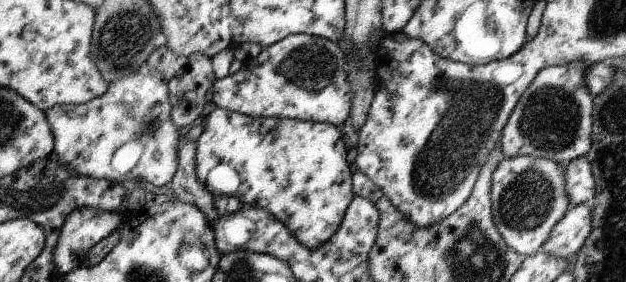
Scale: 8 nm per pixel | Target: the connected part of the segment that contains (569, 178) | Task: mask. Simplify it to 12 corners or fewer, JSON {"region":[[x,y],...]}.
{"region":[[585,156],[565,165],[571,207],[597,197],[598,179]]}

